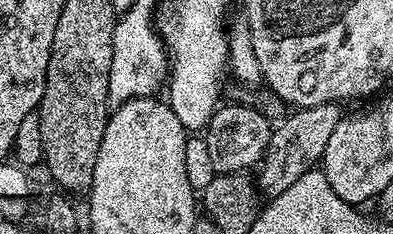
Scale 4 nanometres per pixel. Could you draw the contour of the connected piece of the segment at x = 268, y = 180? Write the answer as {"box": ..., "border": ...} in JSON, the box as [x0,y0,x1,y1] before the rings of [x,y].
{"box":[255,103,343,199],"border":[[[336,103],[296,109],[289,118],[272,129],[268,148],[255,178],[258,191],[266,199],[276,199],[281,196],[284,190],[289,190],[303,174],[312,171],[322,161],[328,139],[343,118],[343,111],[341,112],[340,108],[342,107]]]}

